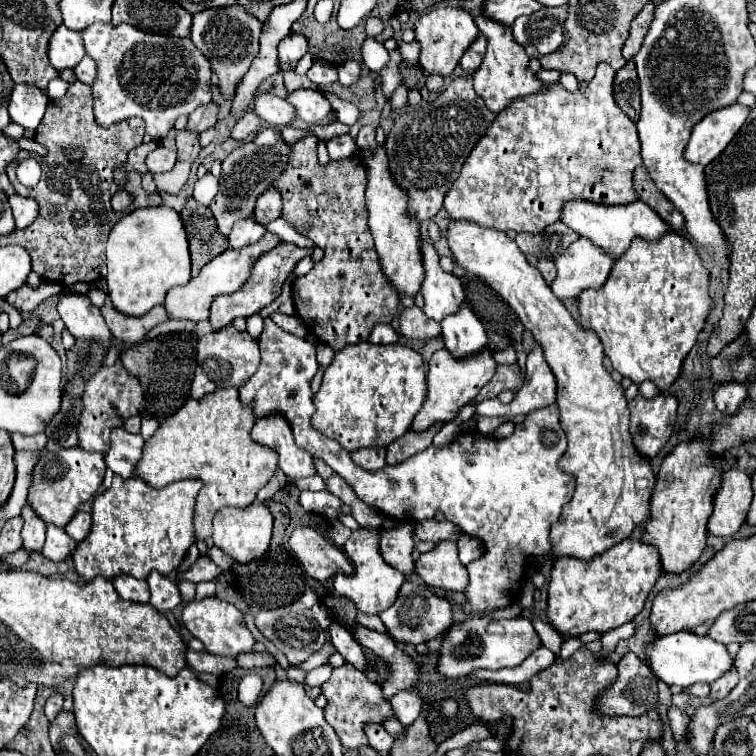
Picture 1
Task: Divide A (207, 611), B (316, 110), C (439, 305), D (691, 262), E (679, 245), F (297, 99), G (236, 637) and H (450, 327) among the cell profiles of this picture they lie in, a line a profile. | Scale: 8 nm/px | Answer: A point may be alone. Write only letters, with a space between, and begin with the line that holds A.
A G
B F
C
D E
H

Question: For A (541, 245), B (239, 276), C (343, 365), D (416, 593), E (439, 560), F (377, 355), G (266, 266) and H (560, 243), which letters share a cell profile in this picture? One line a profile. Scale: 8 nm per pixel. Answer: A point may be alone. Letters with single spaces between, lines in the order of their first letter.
A H
B
C F
D
E
G

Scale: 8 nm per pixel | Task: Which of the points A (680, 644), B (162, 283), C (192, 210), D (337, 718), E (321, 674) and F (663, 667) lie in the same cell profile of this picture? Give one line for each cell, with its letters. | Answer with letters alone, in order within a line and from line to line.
A F
B
C
D
E

